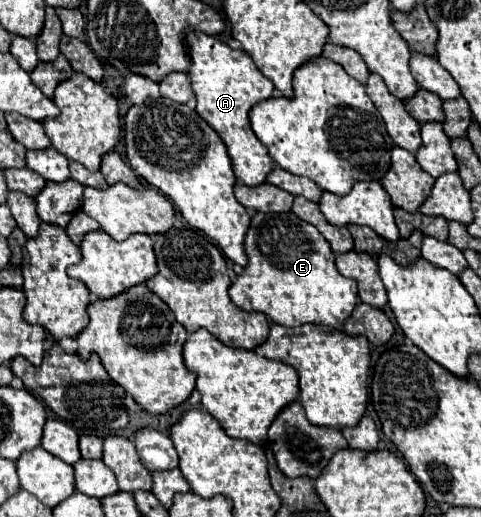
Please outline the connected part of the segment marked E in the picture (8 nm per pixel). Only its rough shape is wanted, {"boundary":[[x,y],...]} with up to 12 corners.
{"boundary":[[256,213],[242,311],[344,331],[358,283],[314,225]]}

